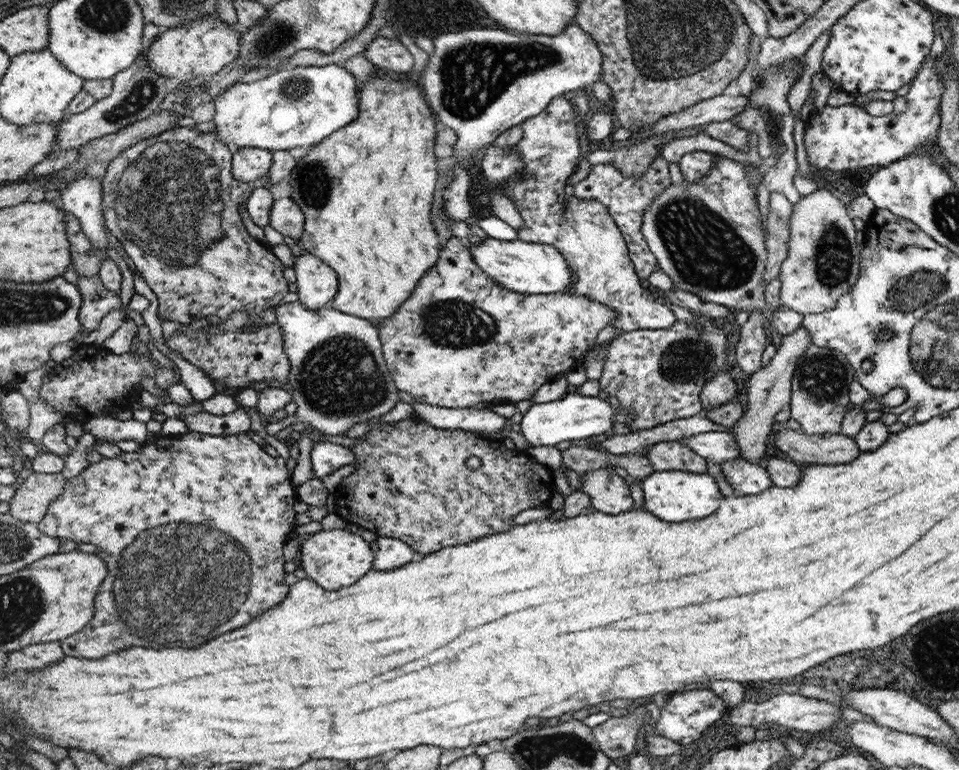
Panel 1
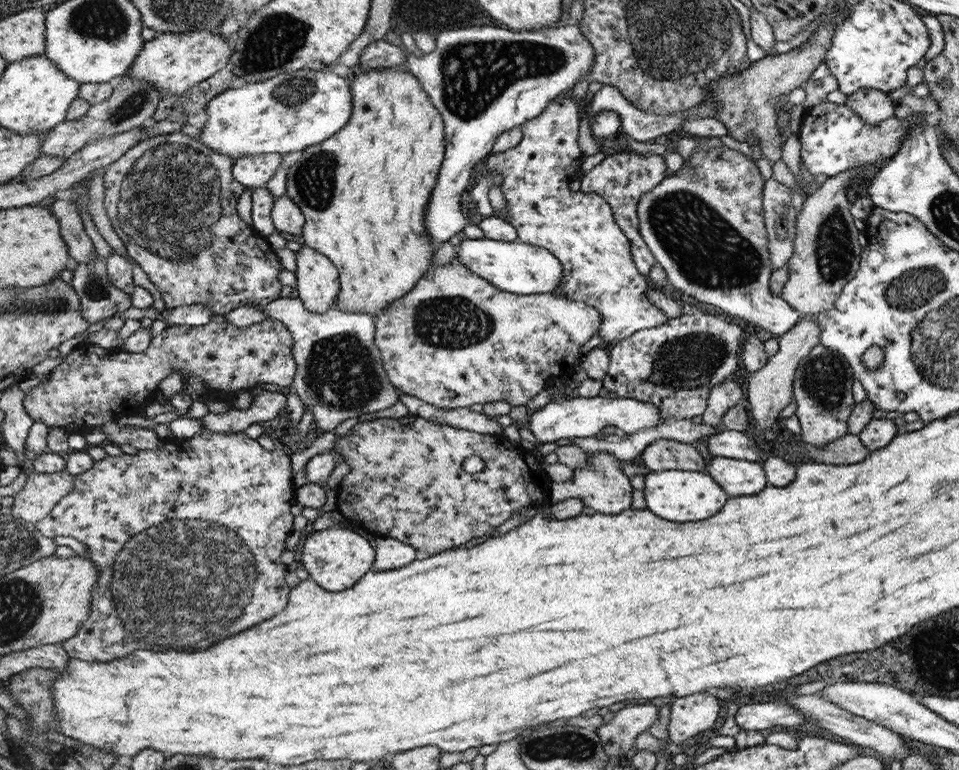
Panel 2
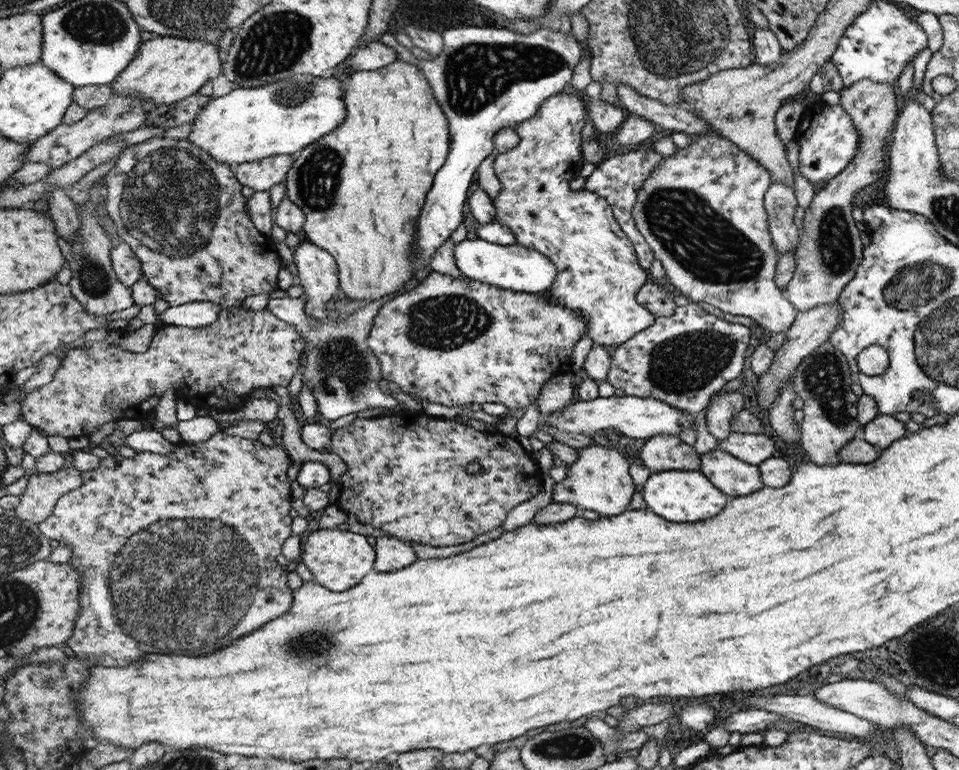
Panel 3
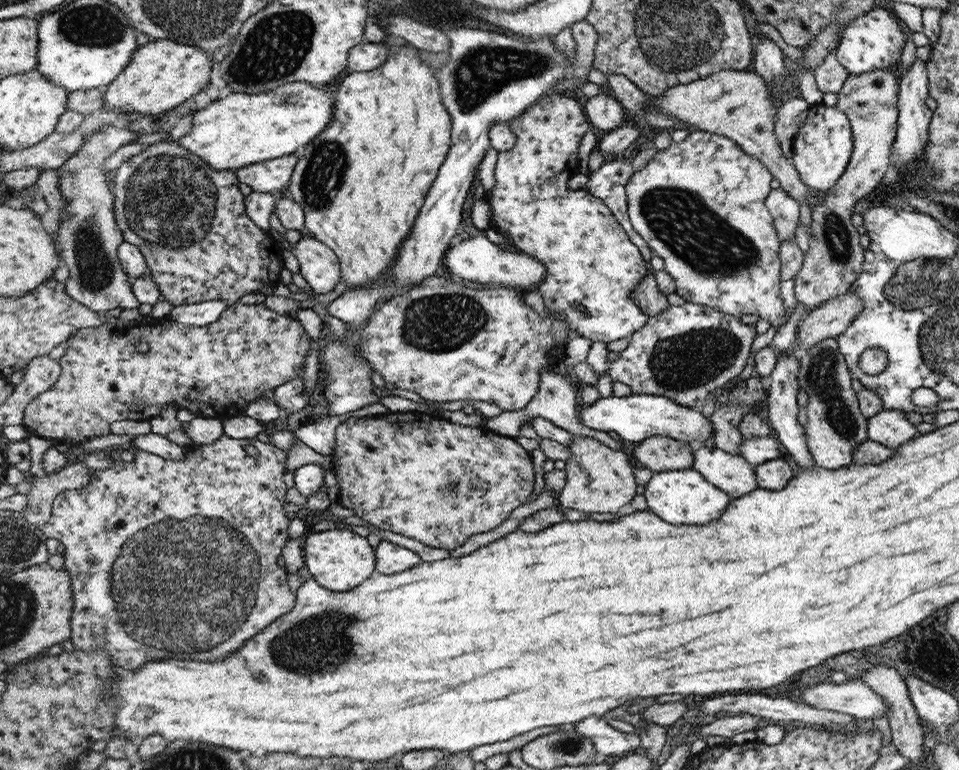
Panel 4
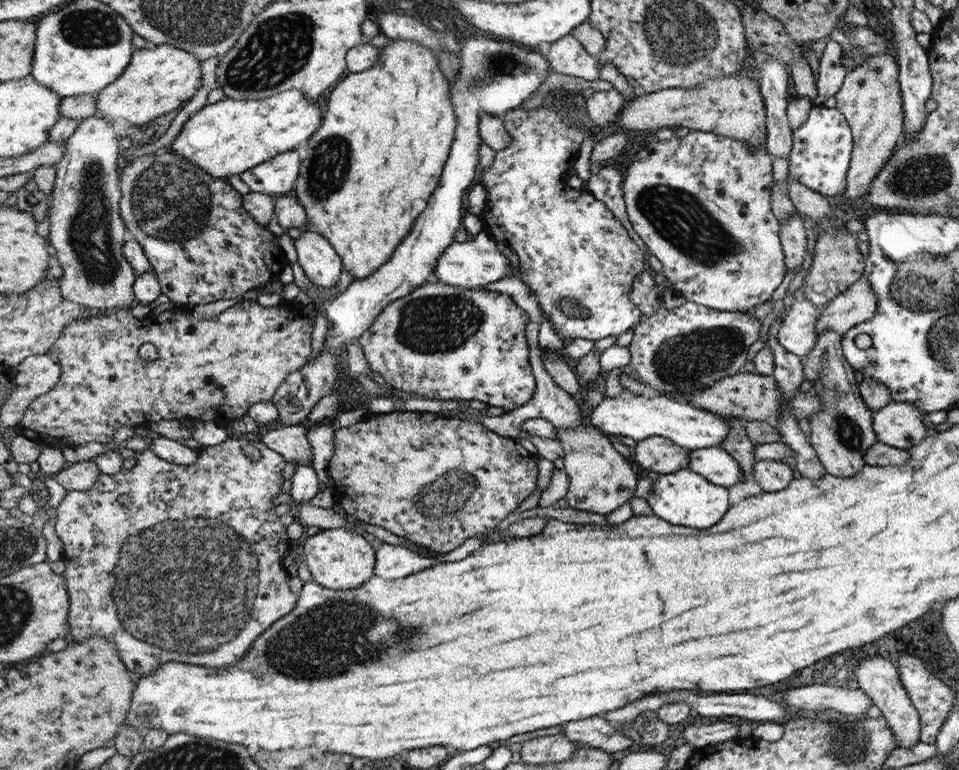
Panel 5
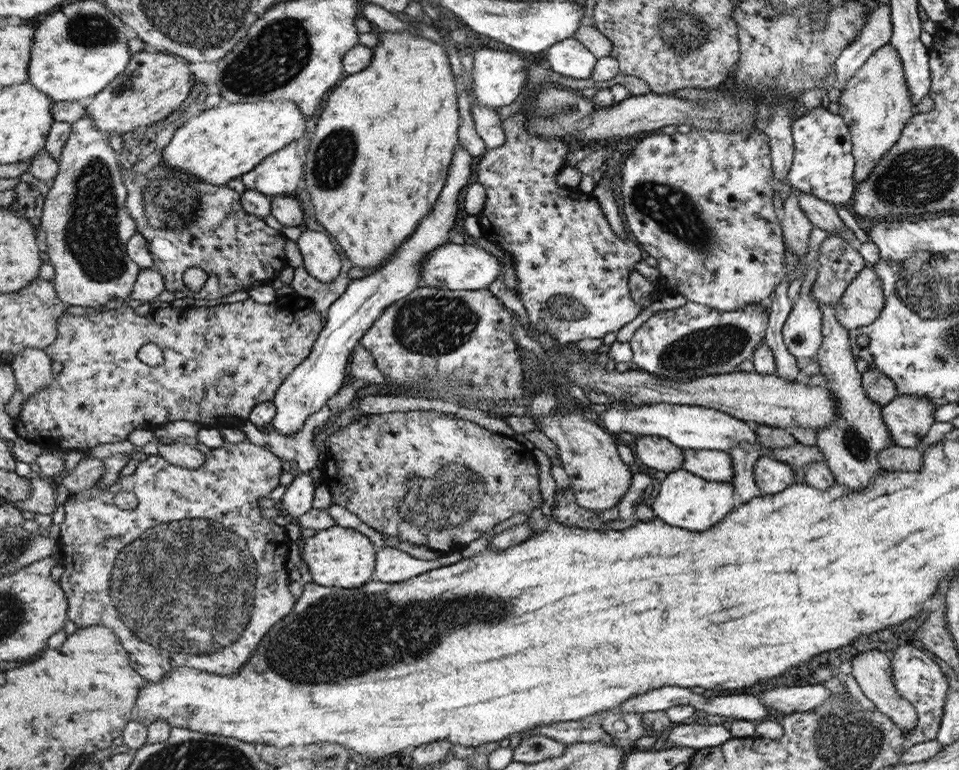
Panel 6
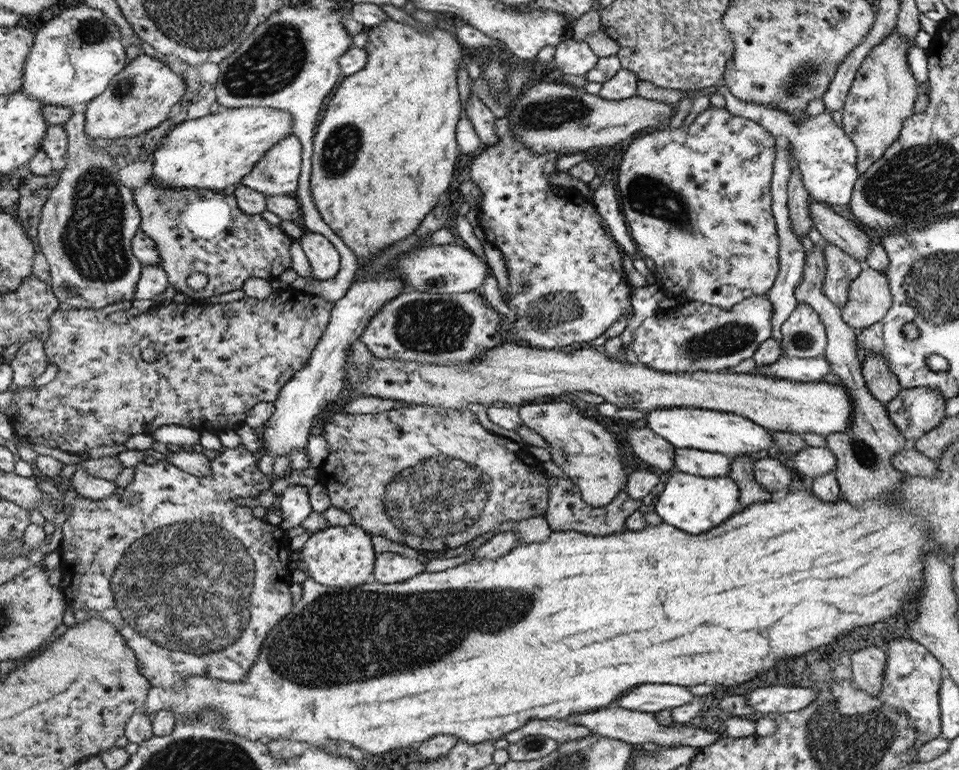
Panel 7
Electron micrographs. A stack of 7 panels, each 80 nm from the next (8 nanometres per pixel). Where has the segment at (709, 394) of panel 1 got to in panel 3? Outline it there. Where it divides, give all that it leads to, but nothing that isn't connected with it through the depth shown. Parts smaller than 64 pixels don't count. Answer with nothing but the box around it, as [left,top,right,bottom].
[706,391,749,440]

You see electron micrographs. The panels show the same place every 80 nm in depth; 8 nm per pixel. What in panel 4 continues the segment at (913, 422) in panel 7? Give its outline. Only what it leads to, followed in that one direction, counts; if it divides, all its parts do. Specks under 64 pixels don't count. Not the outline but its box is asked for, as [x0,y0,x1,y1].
[868,409,918,448]

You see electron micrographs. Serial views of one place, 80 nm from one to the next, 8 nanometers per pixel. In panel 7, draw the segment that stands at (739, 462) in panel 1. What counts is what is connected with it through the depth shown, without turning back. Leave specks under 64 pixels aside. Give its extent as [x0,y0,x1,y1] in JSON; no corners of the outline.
[674,448,732,477]

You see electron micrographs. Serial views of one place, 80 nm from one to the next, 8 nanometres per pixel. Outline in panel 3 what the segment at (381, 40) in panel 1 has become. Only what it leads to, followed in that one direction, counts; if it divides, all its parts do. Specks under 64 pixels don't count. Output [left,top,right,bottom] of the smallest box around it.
[350,38,398,71]

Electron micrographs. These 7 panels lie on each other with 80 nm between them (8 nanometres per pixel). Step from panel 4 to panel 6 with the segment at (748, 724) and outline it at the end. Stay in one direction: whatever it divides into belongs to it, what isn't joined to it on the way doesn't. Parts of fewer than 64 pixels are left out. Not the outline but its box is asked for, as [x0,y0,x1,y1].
[666,724,732,749]

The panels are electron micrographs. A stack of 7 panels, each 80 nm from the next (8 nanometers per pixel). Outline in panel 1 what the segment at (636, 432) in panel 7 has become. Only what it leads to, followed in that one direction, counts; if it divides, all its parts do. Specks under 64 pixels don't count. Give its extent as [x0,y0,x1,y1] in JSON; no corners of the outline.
[646,441,707,475]

